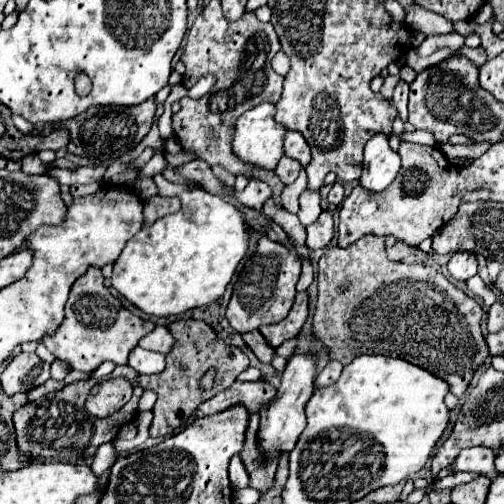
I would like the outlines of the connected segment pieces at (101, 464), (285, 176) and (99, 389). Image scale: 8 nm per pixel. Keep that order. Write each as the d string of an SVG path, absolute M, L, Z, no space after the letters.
M113 443L99 445L99 449L95 453L95 459L93 459L93 473L95 475L105 473L115 463L115 459L117 459L117 451L115 451Z
M287 155L281 157L279 165L275 167L275 173L279 175L279 179L281 179L283 183L287 183L287 185L289 185L291 181L295 181L301 171L305 171L305 167L303 167L301 163L297 163L295 159L289 159Z
M125 377L105 379L91 389L87 397L87 411L93 413L95 417L109 417L119 409L121 403L127 403L131 391L133 385Z

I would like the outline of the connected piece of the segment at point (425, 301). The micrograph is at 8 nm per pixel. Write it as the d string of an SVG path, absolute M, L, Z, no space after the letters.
M365 235L353 245L341 249L339 245L327 247L319 259L319 299L313 317L313 333L325 343L331 359L349 365L357 355L379 353L389 357L407 359L441 379L451 387L451 393L463 397L475 371L487 361L489 351L481 333L483 309L461 289L457 289L439 271L425 265L405 265L389 261L385 255L385 237Z

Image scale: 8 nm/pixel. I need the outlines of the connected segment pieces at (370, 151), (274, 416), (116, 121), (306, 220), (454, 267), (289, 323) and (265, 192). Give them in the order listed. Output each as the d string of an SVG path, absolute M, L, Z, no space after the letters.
M373 135L365 145L363 175L359 183L369 191L383 191L393 183L401 167L401 157L391 149L387 135Z
M295 353L289 363L287 369L283 371L281 377L281 387L277 389L277 397L267 403L267 407L263 407L259 411L261 415L261 425L259 425L259 445L265 457L271 457L273 453L283 453L283 451L291 451L301 435L301 431L305 429L305 413L303 407L309 401L311 393L313 393L313 383L315 383L315 367L317 367L317 355L315 353Z
M147 99L141 105L125 107L125 109L103 109L103 107L89 107L85 113L59 123L61 127L69 129L71 141L67 145L67 151L85 157L93 163L113 163L115 159L129 153L151 129L153 115L155 115L155 99Z
M303 191L301 197L299 197L299 207L301 207L301 209L299 209L297 217L299 217L301 225L303 225L303 227L311 225L311 223L319 217L319 213L321 213L319 193L317 193L317 191Z
M457 251L449 259L449 273L459 281L467 281L477 273L477 257L469 251Z
M303 291L303 293L297 293L293 309L287 315L287 319L283 319L275 325L261 325L259 331L269 341L269 345L279 347L285 339L291 339L301 331L307 317L309 317L309 295L307 295L307 291Z
M249 179L247 187L243 191L233 191L233 196L237 197L243 205L249 205L253 209L261 209L263 201L267 197L271 197L271 189L265 181L259 181L259 179Z

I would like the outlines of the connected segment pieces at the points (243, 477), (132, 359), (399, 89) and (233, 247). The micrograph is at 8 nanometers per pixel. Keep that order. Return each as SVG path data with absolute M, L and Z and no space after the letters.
M233 455L229 461L229 479L235 489L249 487L249 473L245 471L245 465L241 463L239 455Z
M133 347L133 351L129 353L129 365L137 371L137 373L159 373L161 369L165 369L165 355L157 353L157 351L149 351L143 347Z
M399 81L393 93L393 105L397 107L399 115L403 121L407 121L407 95L409 95L409 83L407 81Z
M161 173L153 179L159 195L178 197L183 207L143 227L127 241L115 261L111 285L141 311L155 317L169 317L195 307L207 307L223 297L239 261L249 249L251 231L245 215L221 197L205 189L170 183Z

